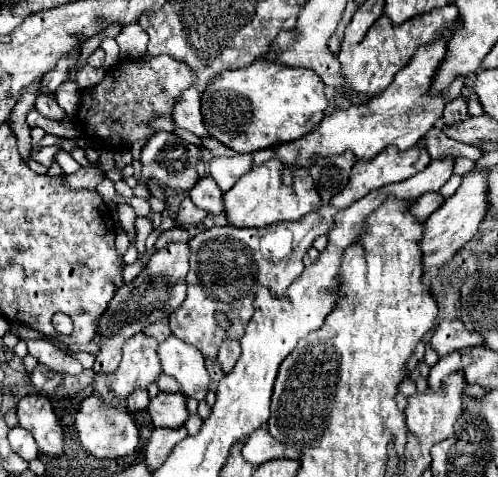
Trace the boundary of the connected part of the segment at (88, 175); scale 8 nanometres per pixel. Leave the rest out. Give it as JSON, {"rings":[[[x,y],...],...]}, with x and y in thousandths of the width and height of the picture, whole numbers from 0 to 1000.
{"rings":[[[181,344],[177,352],[161,352],[149,365],[124,365],[129,386],[149,394],[149,398],[169,398],[169,394],[189,398],[205,382],[205,373],[209,373],[205,356],[197,348],[189,348],[189,344]]]}

